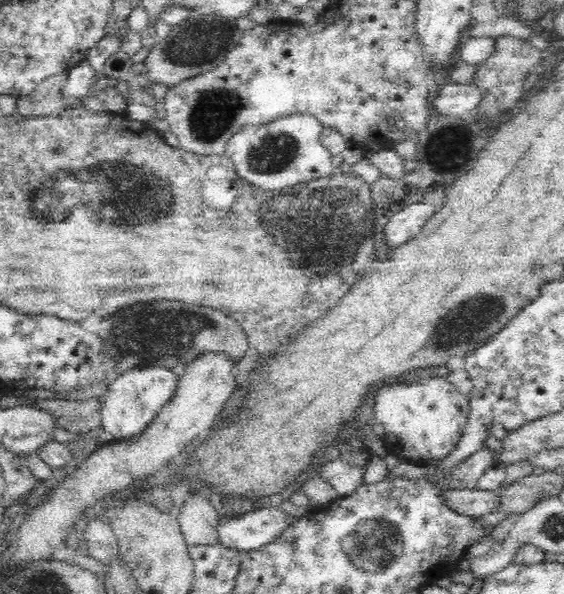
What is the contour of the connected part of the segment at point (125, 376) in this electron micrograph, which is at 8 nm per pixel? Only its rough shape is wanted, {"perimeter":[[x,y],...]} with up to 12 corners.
{"perimeter":[[160,365],[115,375],[102,428],[140,434],[175,398],[180,375]]}

